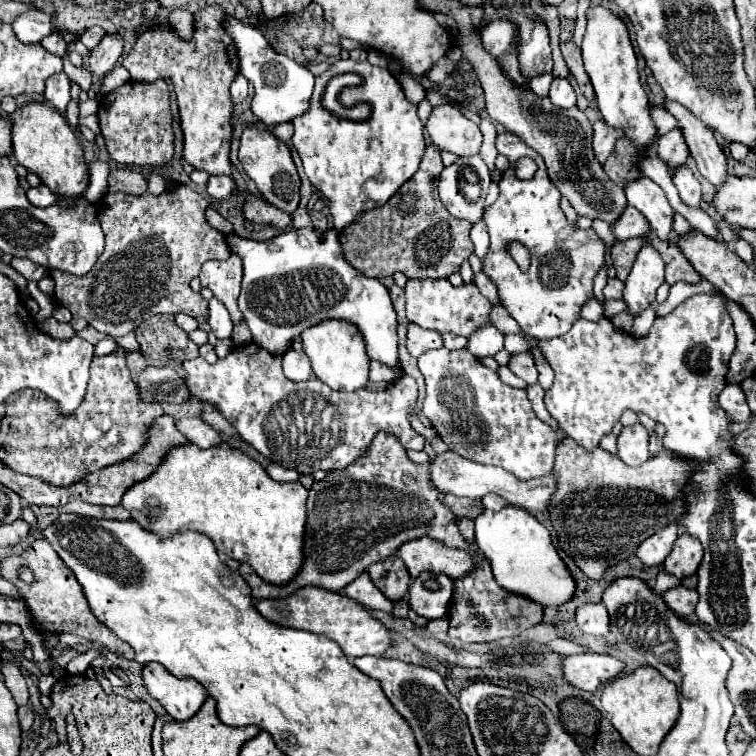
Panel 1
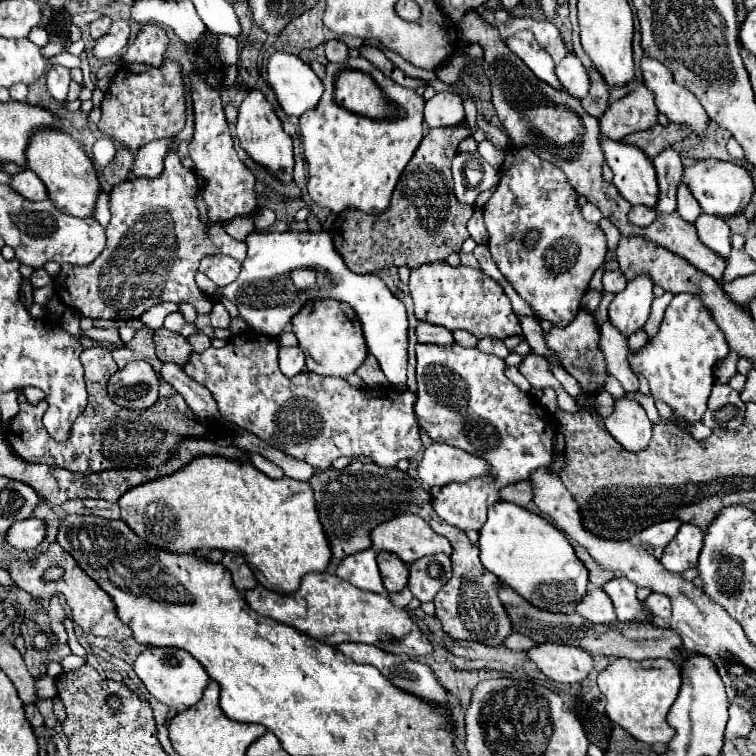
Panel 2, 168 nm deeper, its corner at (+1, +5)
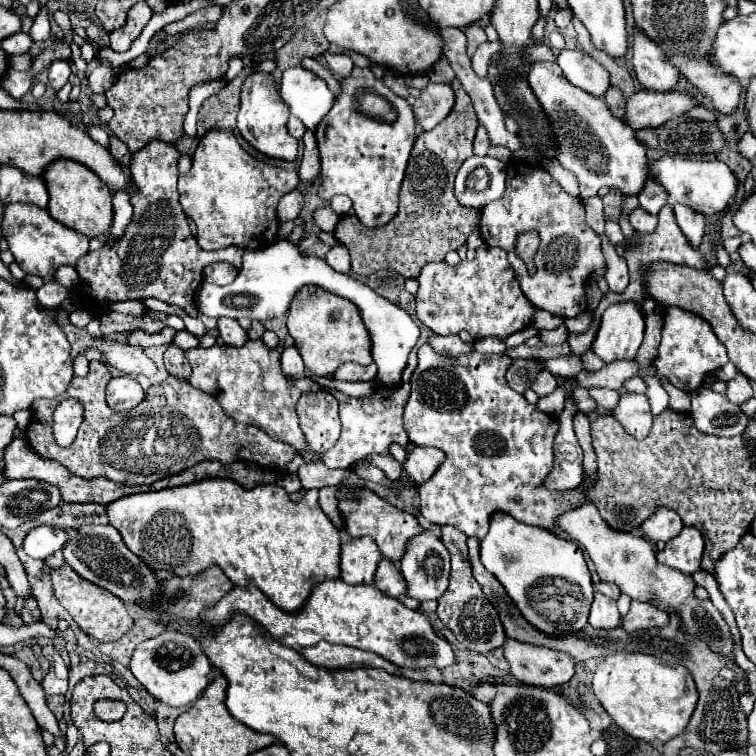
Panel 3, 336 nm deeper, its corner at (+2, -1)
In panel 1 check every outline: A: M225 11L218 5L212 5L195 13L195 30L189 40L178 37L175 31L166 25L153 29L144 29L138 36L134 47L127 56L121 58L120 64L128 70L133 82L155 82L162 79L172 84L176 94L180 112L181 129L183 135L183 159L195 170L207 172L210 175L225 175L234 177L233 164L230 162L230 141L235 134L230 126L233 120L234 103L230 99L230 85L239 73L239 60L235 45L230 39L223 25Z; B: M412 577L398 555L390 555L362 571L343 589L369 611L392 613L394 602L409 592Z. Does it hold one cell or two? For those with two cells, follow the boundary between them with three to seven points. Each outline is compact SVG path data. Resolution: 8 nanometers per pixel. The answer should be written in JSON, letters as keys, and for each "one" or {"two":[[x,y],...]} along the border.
{"A":"one","B":{"two":[[366,571],[369,573],[373,583],[393,603]]}}

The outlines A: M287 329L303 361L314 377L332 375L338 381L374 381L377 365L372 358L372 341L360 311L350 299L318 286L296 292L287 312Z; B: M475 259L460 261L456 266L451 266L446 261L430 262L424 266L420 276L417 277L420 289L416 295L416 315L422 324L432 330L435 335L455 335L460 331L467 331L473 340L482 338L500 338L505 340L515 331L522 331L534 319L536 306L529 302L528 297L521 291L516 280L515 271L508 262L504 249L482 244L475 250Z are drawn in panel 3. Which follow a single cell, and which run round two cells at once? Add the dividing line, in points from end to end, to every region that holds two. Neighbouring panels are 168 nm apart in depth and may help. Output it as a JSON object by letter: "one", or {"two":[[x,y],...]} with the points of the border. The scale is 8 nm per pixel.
{"A":{"two":[[372,362],[360,364],[347,361],[338,366],[332,375]]},"B":"one"}

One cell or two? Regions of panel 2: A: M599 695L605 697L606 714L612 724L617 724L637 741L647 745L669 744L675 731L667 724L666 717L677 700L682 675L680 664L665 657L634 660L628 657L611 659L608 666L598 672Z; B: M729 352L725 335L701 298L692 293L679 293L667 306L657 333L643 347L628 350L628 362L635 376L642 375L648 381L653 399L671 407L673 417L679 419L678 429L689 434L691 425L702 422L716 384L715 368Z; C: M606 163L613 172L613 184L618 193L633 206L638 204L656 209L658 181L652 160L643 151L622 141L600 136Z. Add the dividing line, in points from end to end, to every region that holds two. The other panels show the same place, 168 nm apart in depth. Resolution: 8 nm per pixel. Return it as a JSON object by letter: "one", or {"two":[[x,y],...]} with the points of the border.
{"A":"one","B":"one","C":"one"}

